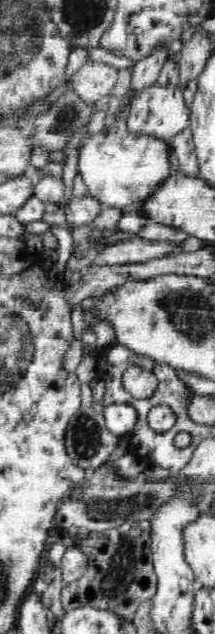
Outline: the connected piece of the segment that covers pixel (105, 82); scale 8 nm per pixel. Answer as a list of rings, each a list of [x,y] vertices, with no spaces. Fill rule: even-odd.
[[[88,60],[74,75],[72,87],[86,102],[96,103],[114,87],[119,69],[108,63]]]

